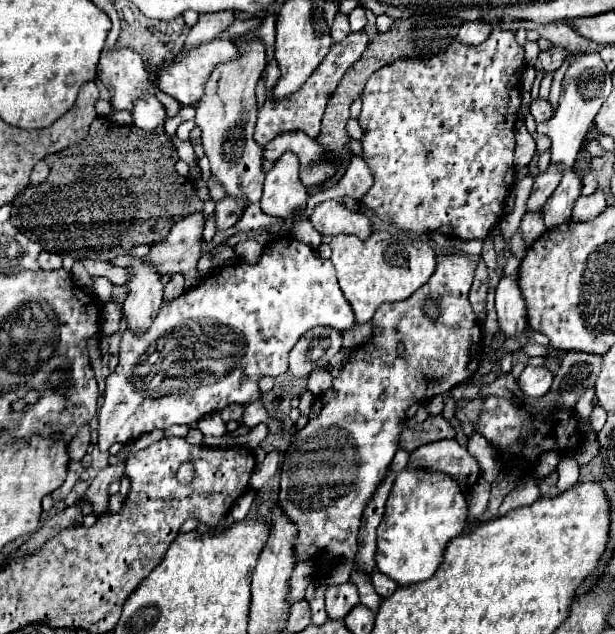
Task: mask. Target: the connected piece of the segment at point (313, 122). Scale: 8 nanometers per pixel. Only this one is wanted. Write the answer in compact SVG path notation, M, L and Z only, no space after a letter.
M365 31L349 33L347 39L343 39L341 43L333 43L331 51L327 53L327 57L323 59L323 63L319 65L319 69L311 75L311 79L309 79L299 91L295 91L293 95L281 99L281 101L277 101L277 103L271 101L271 89L273 89L275 83L277 83L280 71L277 69L277 63L271 61L271 65L269 65L267 71L265 71L266 101L265 105L259 109L259 115L257 115L255 141L263 147L263 145L269 143L273 137L277 137L277 135L281 135L281 133L285 133L285 131L303 131L303 133L307 133L309 137L317 137L329 97L333 95L333 91L335 91L335 87L339 85L339 81L341 81L341 77L345 75L345 71L363 55L363 51L367 49L367 45L369 45L369 39L367 39L367 33L365 33Z

